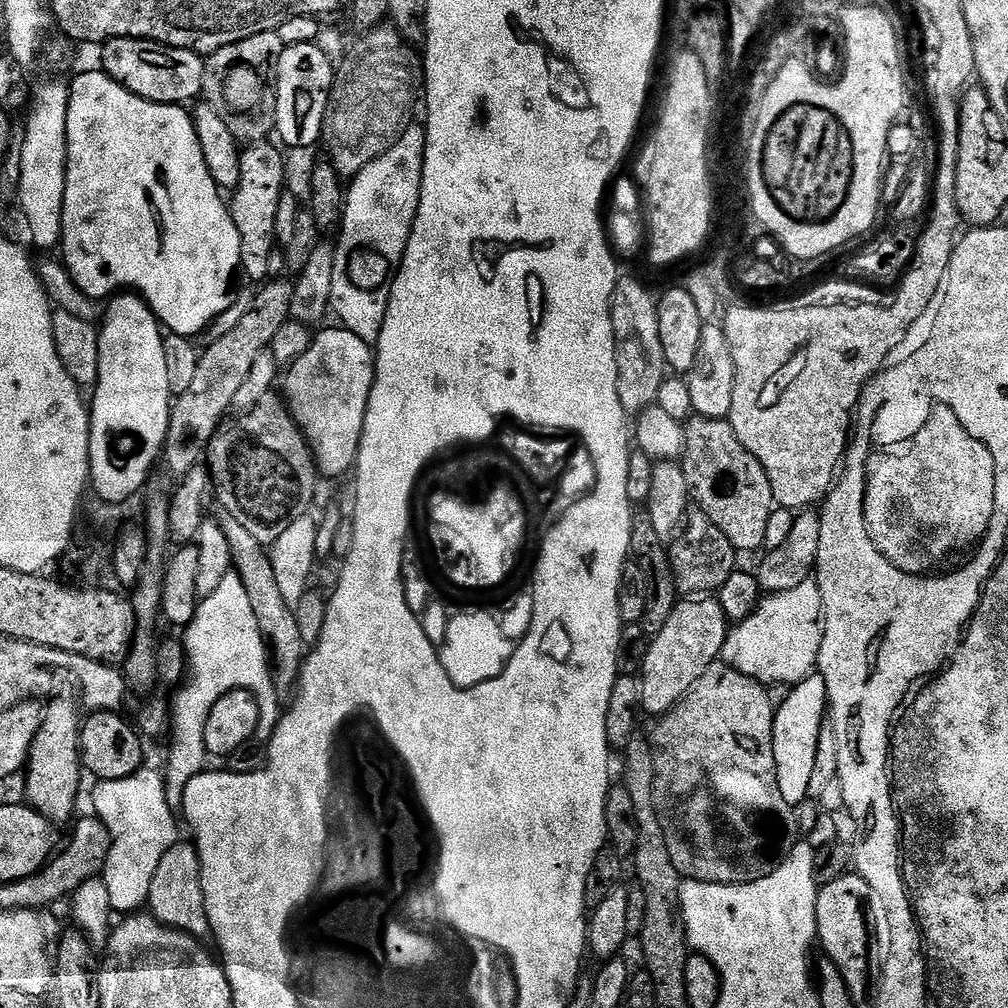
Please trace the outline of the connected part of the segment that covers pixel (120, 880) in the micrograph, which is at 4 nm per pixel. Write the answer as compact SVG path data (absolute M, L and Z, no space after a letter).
M145 766L124 778L99 781L92 792L95 815L100 817L111 836L102 877L113 913L132 914L147 905L154 870L158 870L162 854L177 843L177 813L166 798L164 781L161 773L159 776L151 766Z

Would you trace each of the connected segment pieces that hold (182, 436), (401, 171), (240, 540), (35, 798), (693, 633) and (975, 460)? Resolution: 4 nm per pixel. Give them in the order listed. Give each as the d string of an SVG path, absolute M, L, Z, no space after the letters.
M272 278L261 288L264 289L256 292L250 310L246 310L246 315L237 322L234 330L211 341L207 345L209 348L200 352L198 371L191 385L175 397L162 453L162 464L164 462L168 467L173 478L185 476L193 466L205 459L208 444L225 419L224 414L233 407L234 394L238 394L242 382L246 382L246 374L250 374L254 358L269 349L274 334L278 334L278 330L282 330L284 323L291 317L294 302L294 283L291 279Z
M409 126L374 162L370 162L354 177L346 188L346 203L338 225L340 240L335 241L334 290L331 311L336 312L339 323L350 334L358 334L362 342L374 346L382 334L382 322L386 318L386 306L390 298L391 283L387 281L366 283L350 274L350 254L358 250L374 250L382 254L386 262L399 266L404 257L406 242L412 233L414 218L420 205L426 134L424 128Z
M221 515L219 522L226 534L226 542L230 542L232 567L242 578L242 586L246 586L246 595L250 598L251 608L254 609L254 618L258 618L258 630L264 639L274 686L281 694L291 693L295 689L296 681L300 679L306 655L300 620L292 613L295 612L293 605L288 604L286 598L282 598L271 555L266 551L262 541L250 534L250 530L242 526L242 522L238 522L234 516Z
M72 700L47 701L40 717L40 729L28 751L28 761L24 776L24 792L27 803L36 808L53 825L60 826L73 819L72 811L76 808L76 795L80 792L80 776L82 765L80 762L80 726L82 712Z
M710 596L701 597L698 602L691 599L677 601L674 610L667 616L666 622L655 631L655 636L644 656L642 674L640 673L641 709L654 716L664 715L688 692L705 669L715 663L723 653L725 639L728 637L729 623L719 601Z
M935 403L928 413L928 417L924 425L919 428L918 434L912 437L905 437L905 440L898 443L885 445L876 451L873 451L865 465L865 490L864 490L864 525L867 530L868 537L874 544L878 546L878 550L887 560L890 561L896 569L902 570L903 573L912 575L925 575L931 571L930 566L942 558L946 557L952 550L958 546L965 544L973 544L976 542L979 534L984 534L991 529L992 516L994 512L994 458L988 447L974 438L969 432L958 422L957 415L954 414L952 408L945 404Z

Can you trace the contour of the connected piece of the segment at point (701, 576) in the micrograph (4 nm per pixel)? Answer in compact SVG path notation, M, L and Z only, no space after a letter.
M695 515L687 517L678 538L671 541L667 549L668 560L672 563L677 593L712 594L721 588L726 578L738 568L738 553L732 547L730 538L726 538L726 534L722 534L722 530L718 530L718 526L714 526L708 516Z

